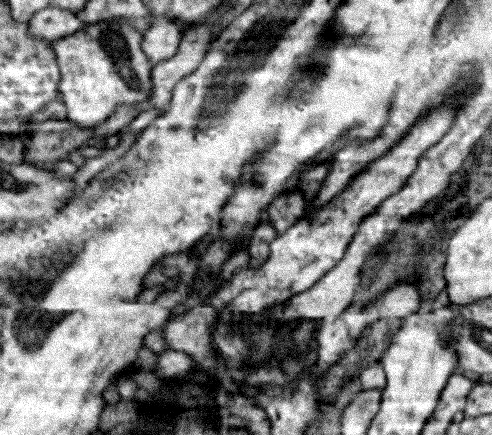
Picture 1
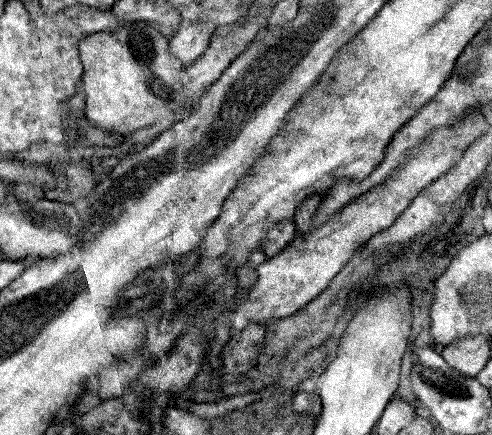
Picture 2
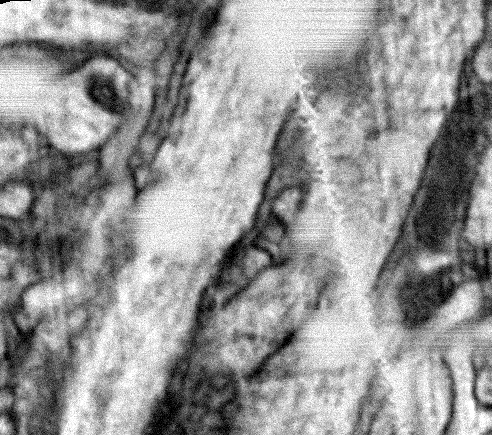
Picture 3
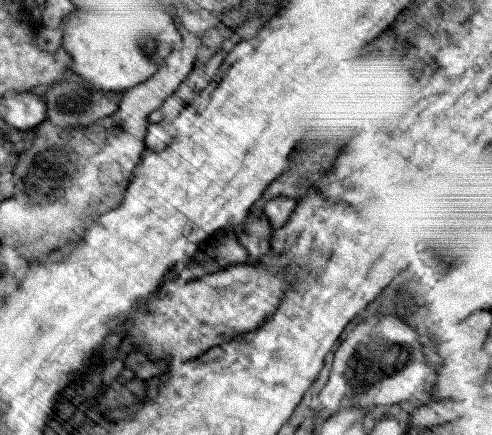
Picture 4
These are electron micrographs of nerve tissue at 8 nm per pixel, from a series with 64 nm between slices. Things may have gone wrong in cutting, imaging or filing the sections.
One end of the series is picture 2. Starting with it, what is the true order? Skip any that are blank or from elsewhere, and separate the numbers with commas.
2, 1, 3, 4

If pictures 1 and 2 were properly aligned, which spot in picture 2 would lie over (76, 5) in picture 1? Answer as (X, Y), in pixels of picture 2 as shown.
(104, 4)

